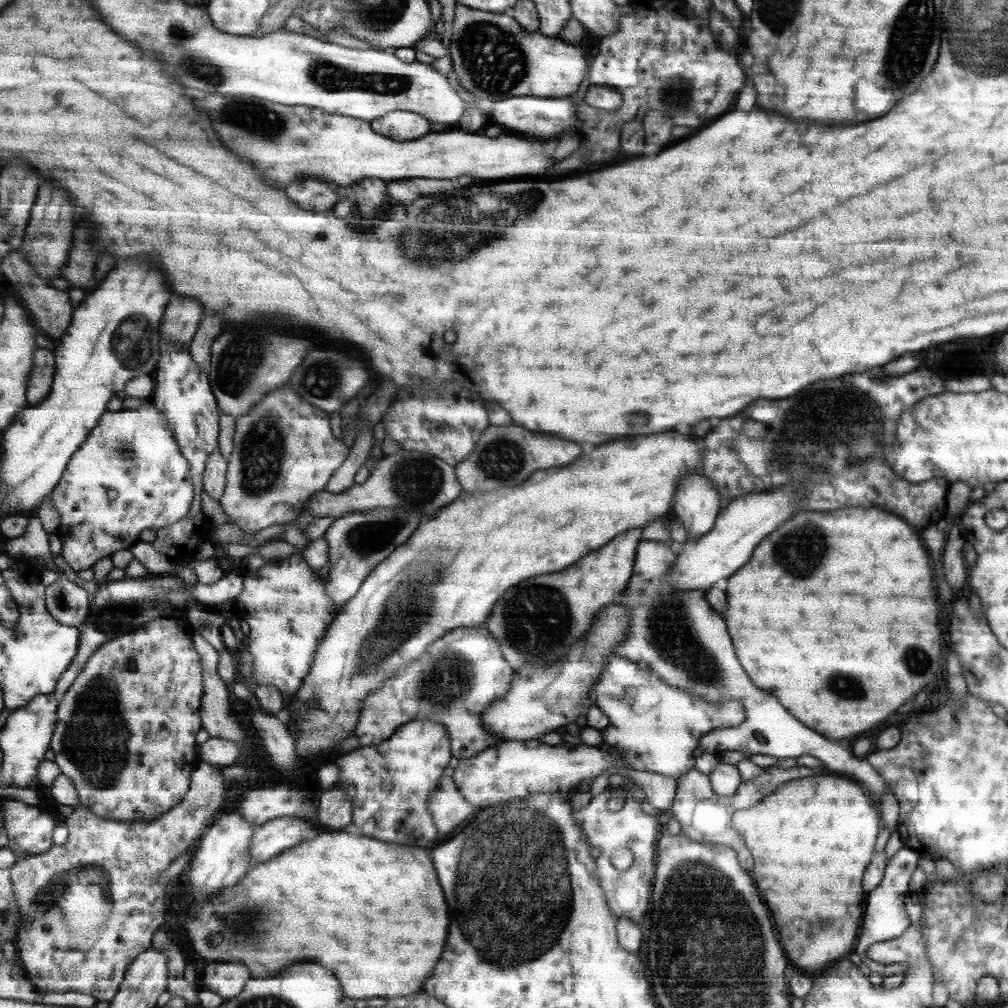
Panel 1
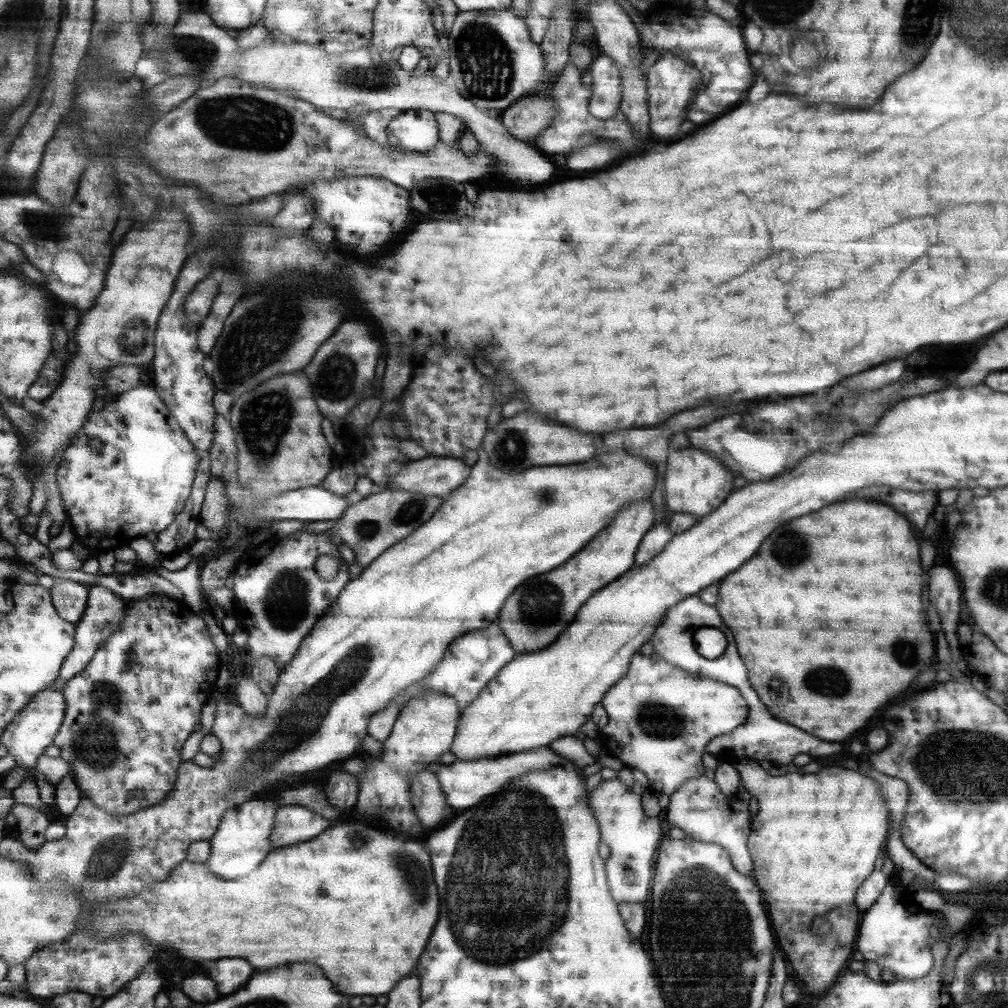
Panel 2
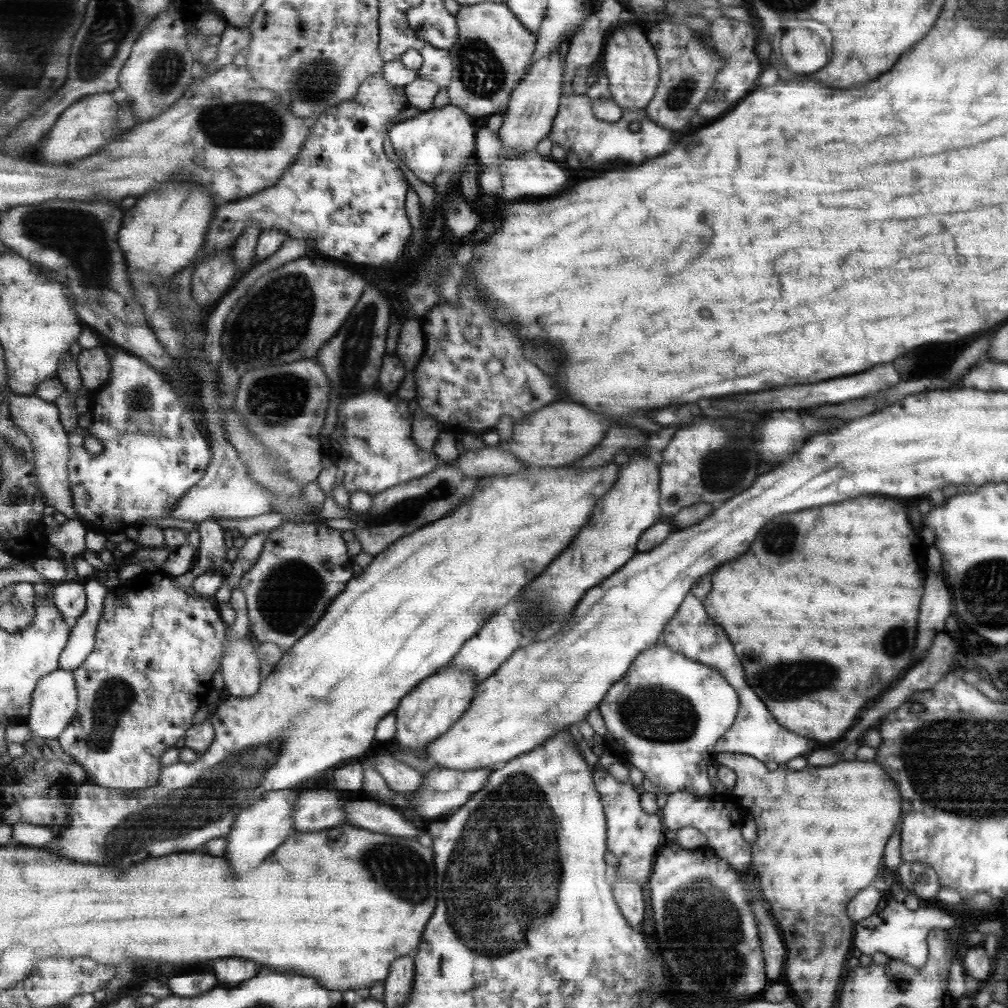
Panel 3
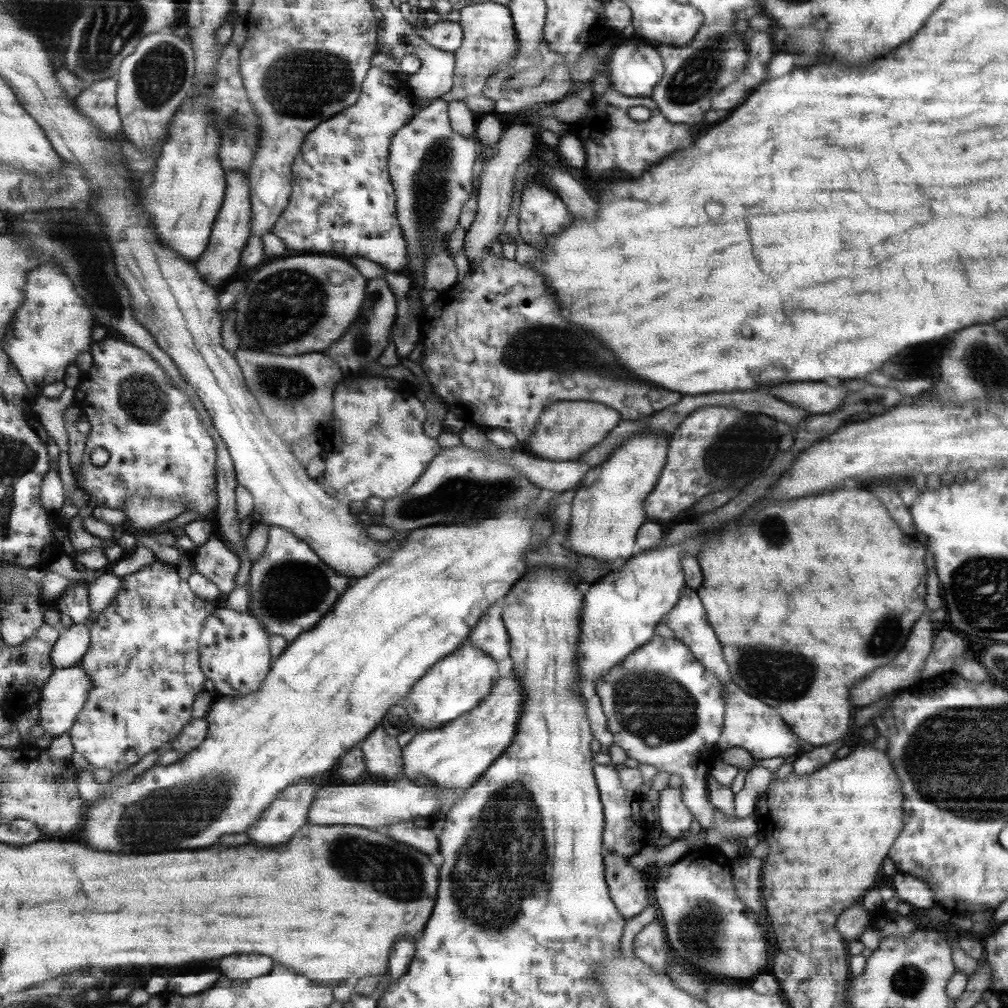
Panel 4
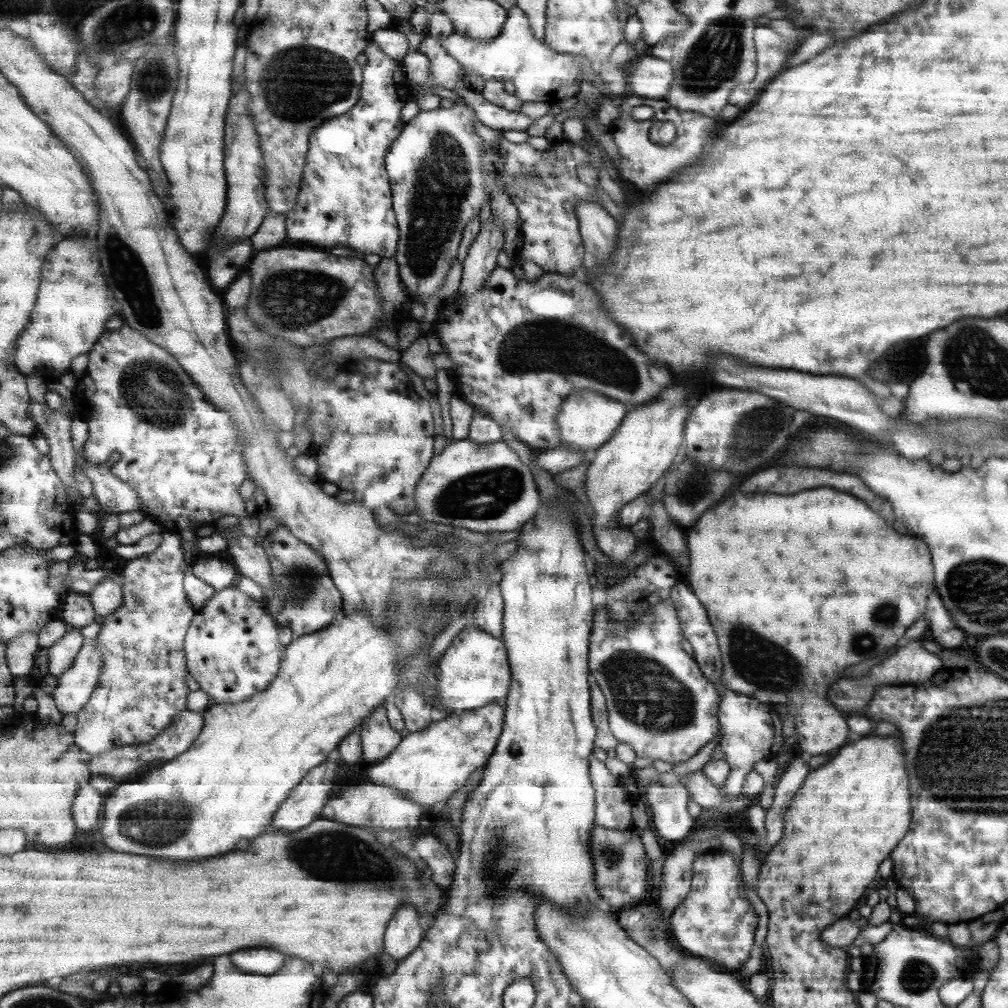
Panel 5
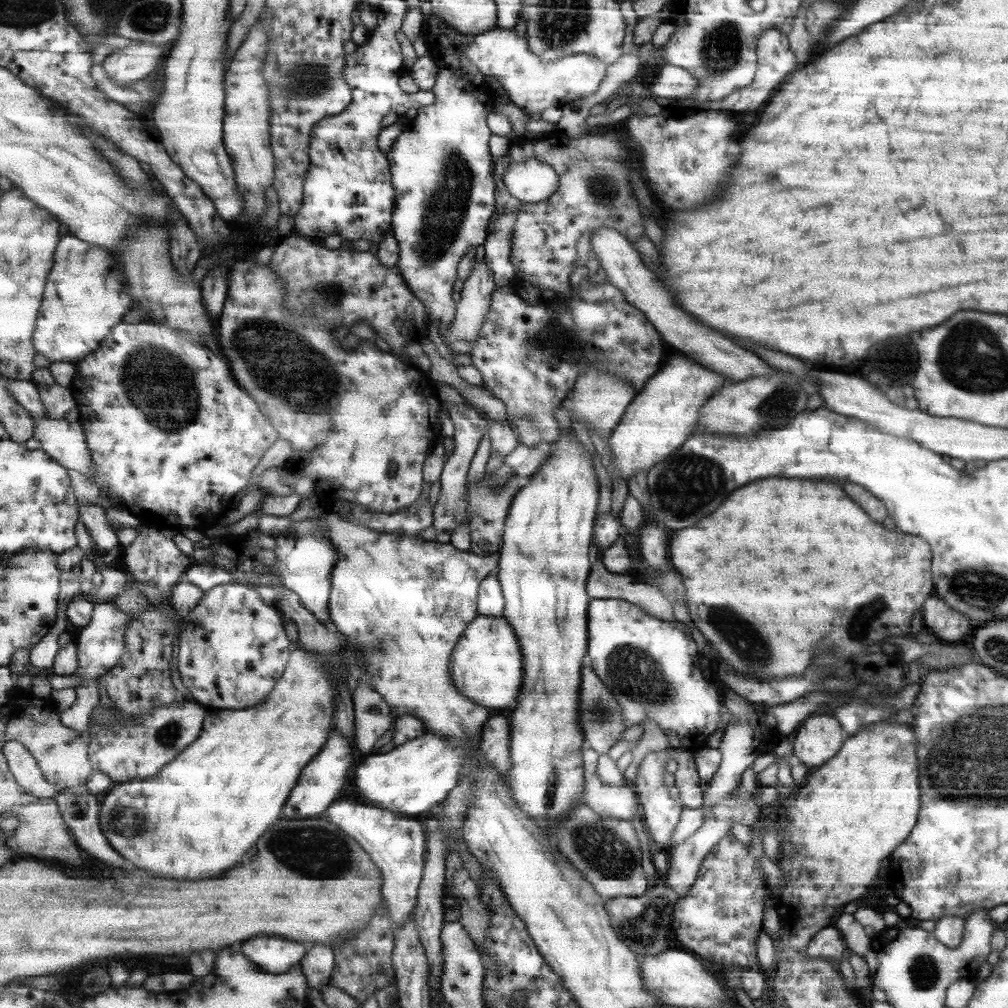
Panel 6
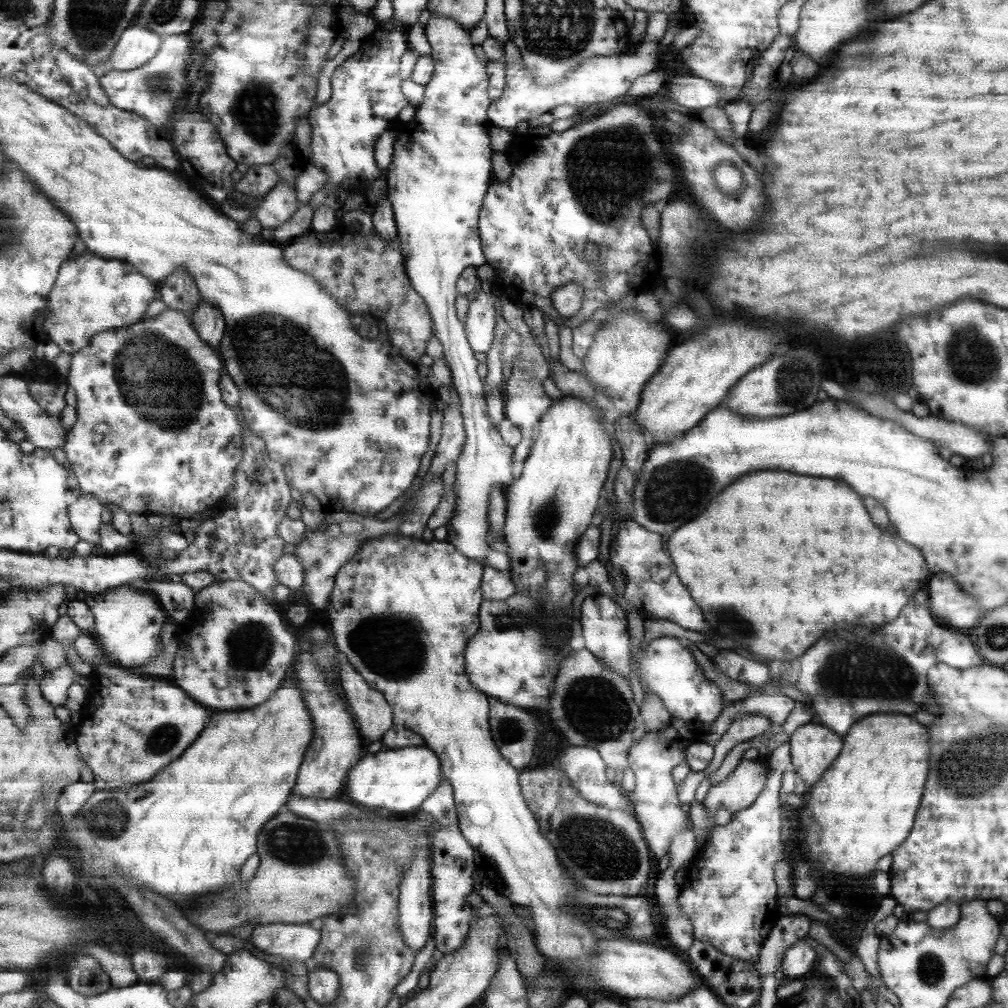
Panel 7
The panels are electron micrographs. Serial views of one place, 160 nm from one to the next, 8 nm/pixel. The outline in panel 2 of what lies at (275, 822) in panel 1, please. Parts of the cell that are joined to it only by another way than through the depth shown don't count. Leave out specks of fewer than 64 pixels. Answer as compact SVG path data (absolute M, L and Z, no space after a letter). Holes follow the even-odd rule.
M291 803L278 810L276 829L272 836L275 850L313 840L323 834L334 823L311 807Z

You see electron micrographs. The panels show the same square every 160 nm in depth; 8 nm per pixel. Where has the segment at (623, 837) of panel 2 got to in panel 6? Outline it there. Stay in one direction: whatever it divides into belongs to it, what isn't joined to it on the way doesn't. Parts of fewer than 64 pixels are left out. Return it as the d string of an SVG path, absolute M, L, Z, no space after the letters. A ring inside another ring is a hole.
M587 746L582 754L585 771L585 792L582 800L604 817L630 821L635 818L635 814L641 813L638 796L632 785L605 785L597 774L599 752Z

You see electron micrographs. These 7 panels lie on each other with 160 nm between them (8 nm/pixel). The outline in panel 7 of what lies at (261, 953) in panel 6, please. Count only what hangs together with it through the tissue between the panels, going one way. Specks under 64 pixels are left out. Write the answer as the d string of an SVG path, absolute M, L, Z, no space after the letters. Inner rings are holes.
M315 922L267 924L254 930L251 944L275 955L280 965L289 959L306 961L313 957L321 939L321 926Z

